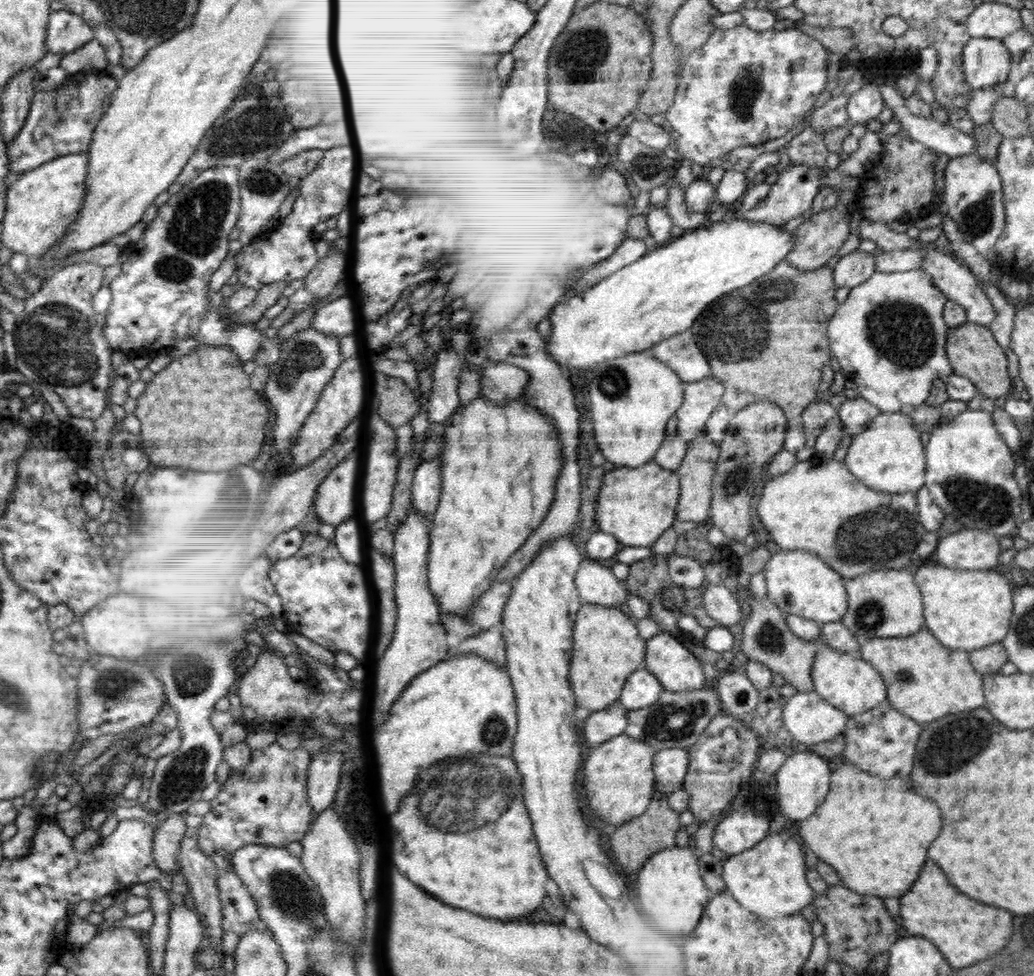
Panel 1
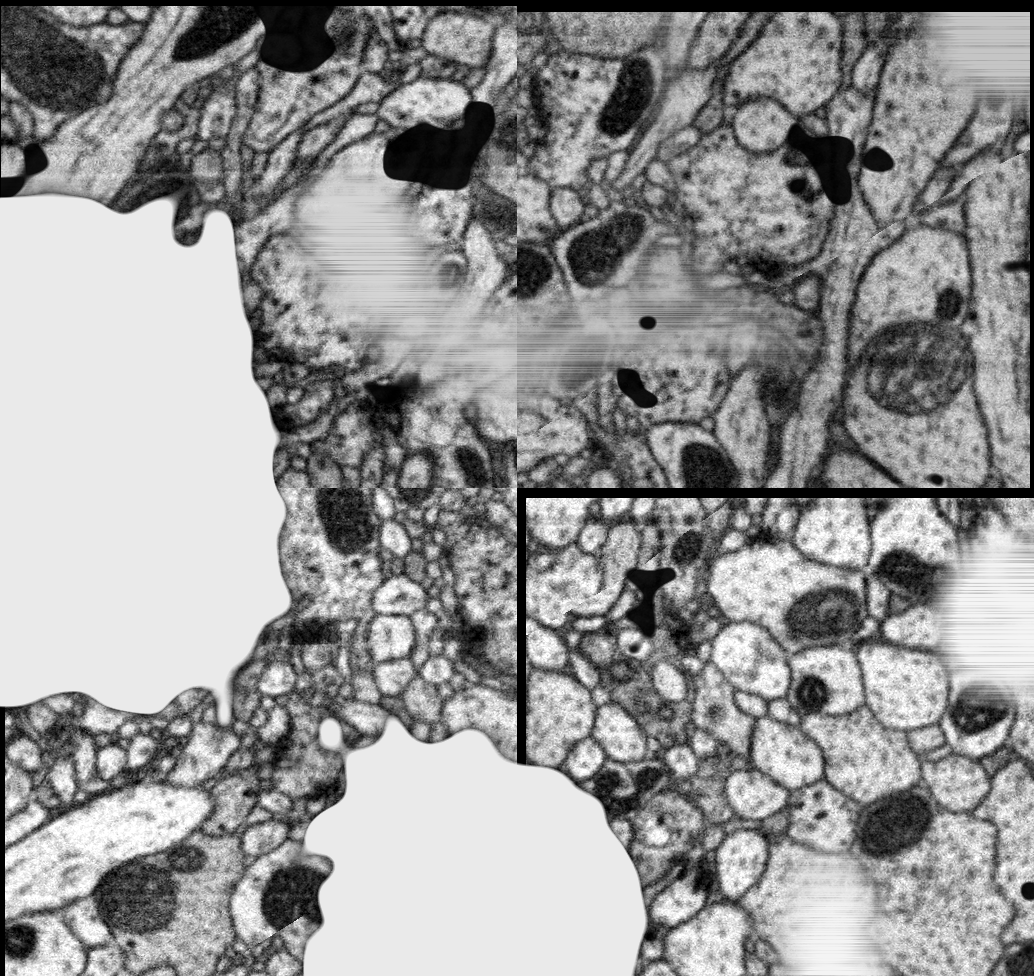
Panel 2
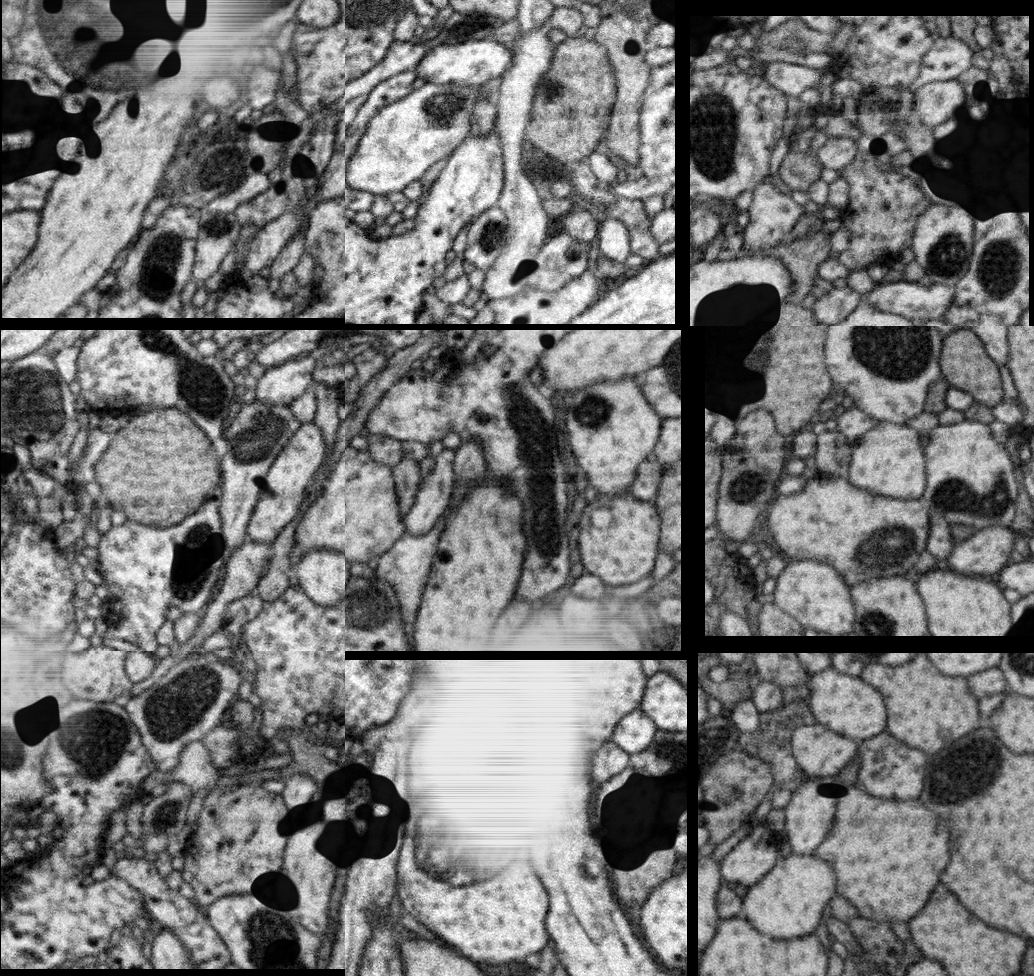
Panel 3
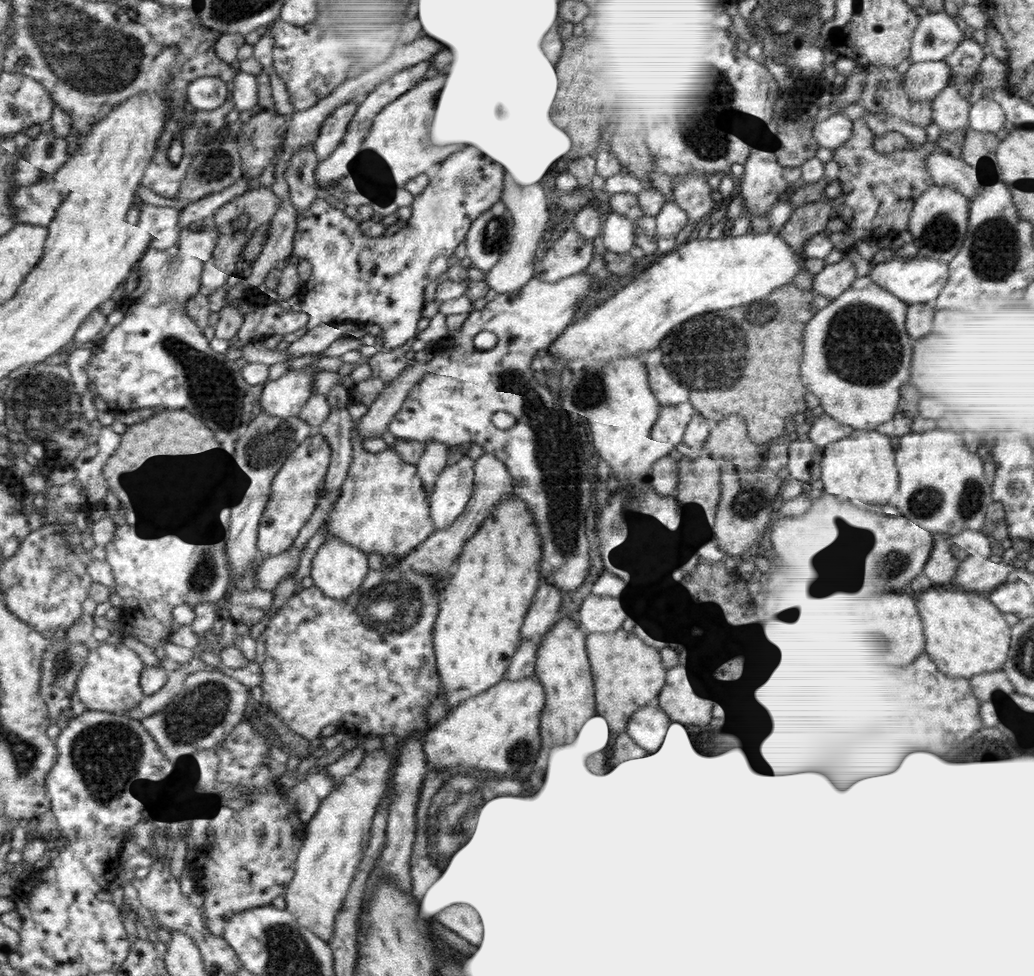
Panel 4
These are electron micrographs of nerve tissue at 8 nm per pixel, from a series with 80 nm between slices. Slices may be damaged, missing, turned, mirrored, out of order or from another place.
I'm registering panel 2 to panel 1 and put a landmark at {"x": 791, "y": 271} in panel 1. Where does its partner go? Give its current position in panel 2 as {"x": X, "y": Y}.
{"x": 195, "y": 842}

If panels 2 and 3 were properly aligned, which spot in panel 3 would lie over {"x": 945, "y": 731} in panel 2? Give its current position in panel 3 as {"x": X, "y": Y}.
{"x": 1005, "y": 676}

